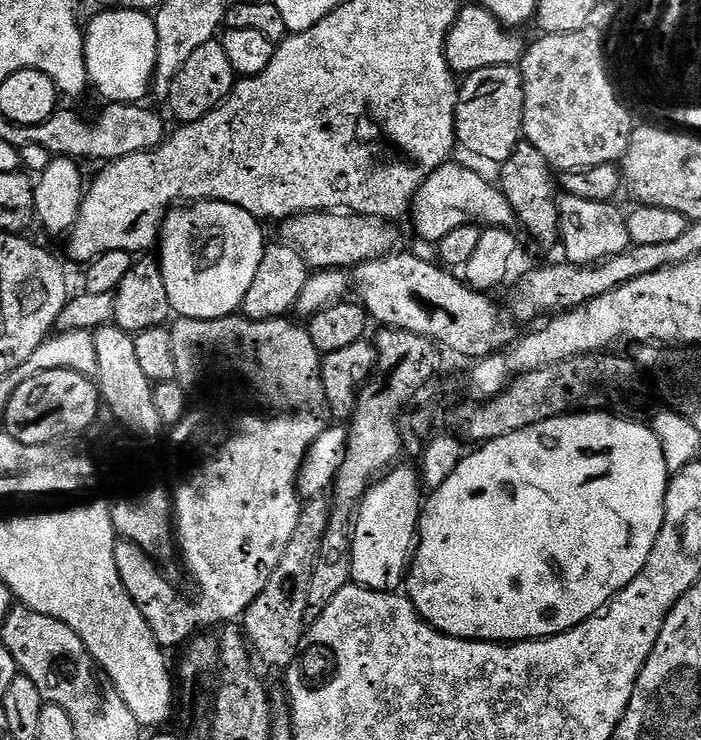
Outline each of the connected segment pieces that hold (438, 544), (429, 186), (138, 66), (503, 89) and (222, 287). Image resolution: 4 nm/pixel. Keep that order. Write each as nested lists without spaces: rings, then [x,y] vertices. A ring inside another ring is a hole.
[[[607,410],[603,412],[578,412],[571,416],[550,418],[546,422],[538,422],[534,426],[526,426],[526,430],[514,430],[514,434],[506,434],[506,438],[486,440],[479,446],[473,447],[476,449],[469,456],[467,453],[460,459],[458,466],[450,474],[450,478],[446,478],[446,482],[442,482],[442,486],[431,489],[430,495],[432,497],[429,500],[427,497],[422,504],[418,543],[415,545],[414,559],[411,561],[410,571],[406,577],[406,595],[418,610],[420,617],[442,634],[453,636],[459,640],[487,640],[489,642],[546,640],[550,636],[557,636],[563,632],[570,631],[572,628],[577,628],[582,622],[586,622],[589,618],[595,616],[597,612],[601,612],[623,588],[630,586],[630,582],[634,582],[634,578],[638,578],[638,574],[642,574],[642,570],[646,566],[646,558],[650,558],[650,554],[654,550],[654,542],[658,542],[658,534],[664,525],[664,499],[666,498],[666,490],[668,489],[668,481],[670,479],[666,458],[662,454],[662,446],[658,442],[658,438],[647,423],[639,424],[636,420],[639,419],[625,418],[623,415],[613,414]]]
[[[449,162],[434,170],[424,180],[424,185],[417,190],[415,211],[410,216],[410,220],[420,224],[416,228],[417,234],[424,240],[438,242],[464,224],[490,219],[495,212],[495,223],[499,227],[511,229],[517,223],[516,212],[499,187],[493,181],[491,184],[486,177],[479,176],[474,169],[463,168],[456,163]],[[417,210],[420,212],[416,212]]]
[[[111,9],[108,12],[102,10],[84,30],[89,81],[109,103],[141,103],[151,91],[156,72],[156,22],[147,11]]]
[[[494,66],[463,77],[456,103],[456,138],[461,149],[499,166],[521,144],[523,130],[524,83],[519,67]]]
[[[202,200],[169,211],[160,225],[158,259],[166,282],[166,295],[170,297],[170,306],[177,317],[217,320],[235,316],[243,309],[244,299],[254,283],[254,274],[258,274],[266,247],[264,232],[260,228],[263,228],[261,221],[246,210],[217,200]]]

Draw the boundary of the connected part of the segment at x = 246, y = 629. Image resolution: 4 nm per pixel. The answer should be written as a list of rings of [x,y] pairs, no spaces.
[[[324,498],[309,500],[301,507],[298,526],[294,526],[294,534],[290,537],[290,543],[286,545],[286,551],[282,553],[282,562],[278,562],[274,574],[270,574],[270,582],[266,582],[262,594],[258,594],[258,598],[254,598],[254,602],[250,602],[250,606],[244,611],[242,617],[243,639],[245,641],[248,639],[252,643],[253,650],[256,651],[257,658],[272,668],[287,670],[300,652],[300,644],[306,635],[304,619],[310,598],[310,578],[314,578],[314,562],[318,558],[322,534],[326,534],[329,511],[329,501]]]

